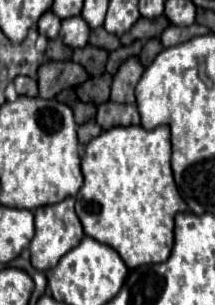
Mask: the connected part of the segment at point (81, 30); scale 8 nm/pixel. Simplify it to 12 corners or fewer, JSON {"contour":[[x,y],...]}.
{"contour":[[83,16],[61,22],[61,40],[71,48],[89,42],[89,26]]}

